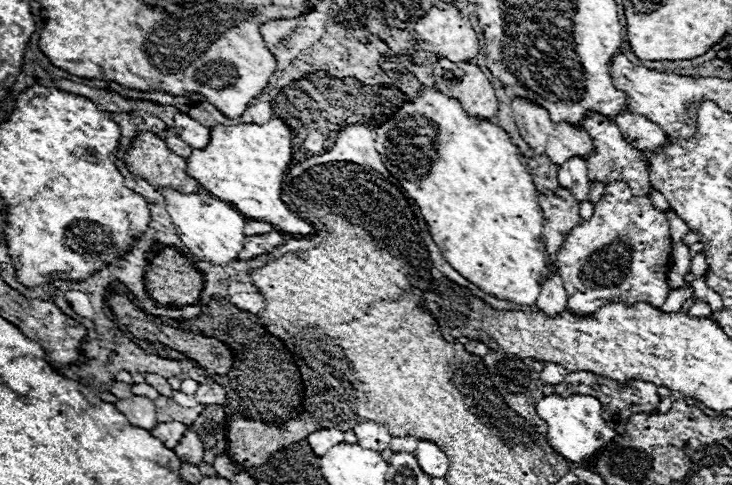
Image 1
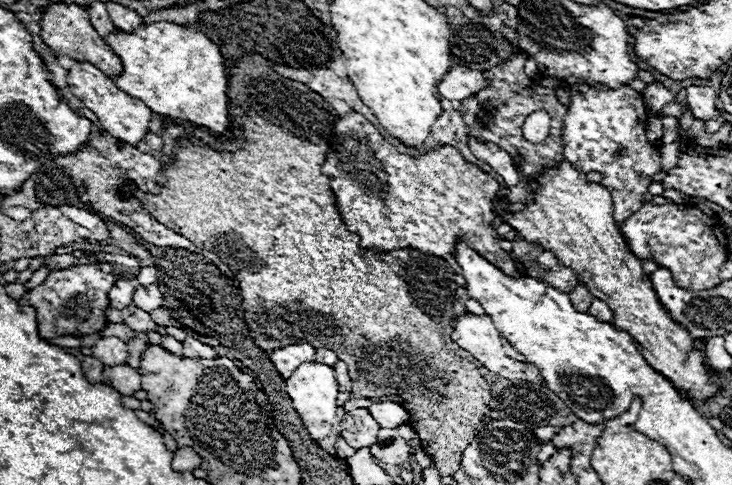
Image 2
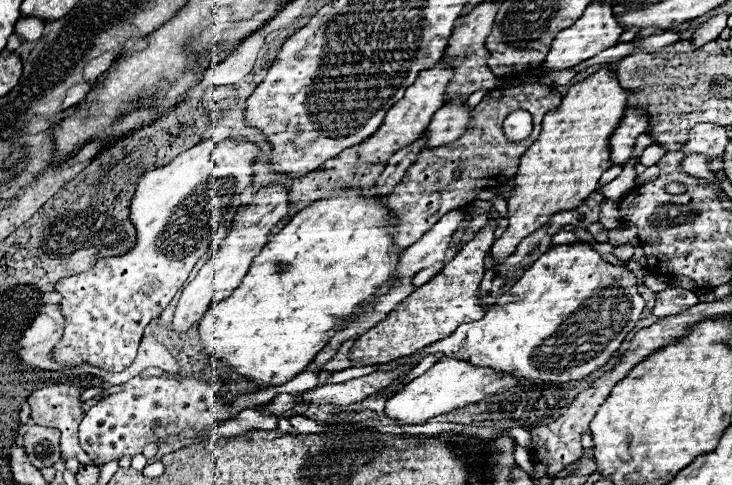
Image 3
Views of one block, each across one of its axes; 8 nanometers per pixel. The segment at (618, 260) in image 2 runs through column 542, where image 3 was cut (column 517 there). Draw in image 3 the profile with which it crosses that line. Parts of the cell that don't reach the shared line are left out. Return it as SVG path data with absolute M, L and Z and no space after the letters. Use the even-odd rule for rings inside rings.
M606 66L600 72L570 86L568 94L556 110L544 116L538 140L522 156L518 174L514 176L514 192L508 200L510 226L494 242L490 256L494 264L502 264L518 244L550 222L562 210L574 210L598 188L600 176L612 166L608 138L622 120L628 90L620 88L616 72Z

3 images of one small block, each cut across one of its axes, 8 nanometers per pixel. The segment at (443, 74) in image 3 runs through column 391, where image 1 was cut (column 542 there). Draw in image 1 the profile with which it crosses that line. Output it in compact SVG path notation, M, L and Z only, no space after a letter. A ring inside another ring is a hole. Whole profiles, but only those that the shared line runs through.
M512 98L512 110L514 110L516 126L522 134L522 138L528 142L528 146L536 154L544 154L544 158L550 158L550 162L554 162L556 166L566 162L566 158L574 158L574 156L590 158L590 154L594 154L592 138L582 128L572 128L568 124L552 124L546 110L542 110L540 106L536 106L524 98Z

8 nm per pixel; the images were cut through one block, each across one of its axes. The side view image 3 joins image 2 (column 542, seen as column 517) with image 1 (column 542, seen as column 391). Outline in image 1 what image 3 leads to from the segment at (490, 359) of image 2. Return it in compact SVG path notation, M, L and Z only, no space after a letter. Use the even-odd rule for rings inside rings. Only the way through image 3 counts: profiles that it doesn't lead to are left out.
M552 394L552 396L544 396L538 402L536 410L548 424L548 434L546 434L548 444L560 456L564 456L566 460L570 460L574 464L588 462L586 464L588 468L596 466L594 454L602 452L612 442L612 438L616 436L616 432L604 424L604 420L600 416L602 404L594 396L578 394L578 396L570 396L570 398L560 398L558 394Z

